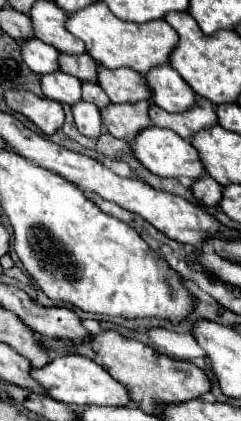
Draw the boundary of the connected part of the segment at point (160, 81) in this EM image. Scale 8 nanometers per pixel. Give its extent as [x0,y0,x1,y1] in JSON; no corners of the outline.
[142,64,198,112]

